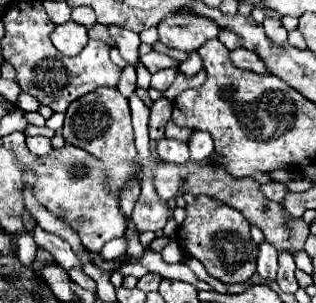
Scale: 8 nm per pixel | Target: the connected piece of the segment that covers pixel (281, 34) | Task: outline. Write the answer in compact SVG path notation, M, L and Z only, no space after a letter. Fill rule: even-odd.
M267 17L263 21L263 27L265 27L265 33L269 39L275 39L275 43L285 43L287 41L287 31L285 27L281 25L279 19L273 19L273 17Z

